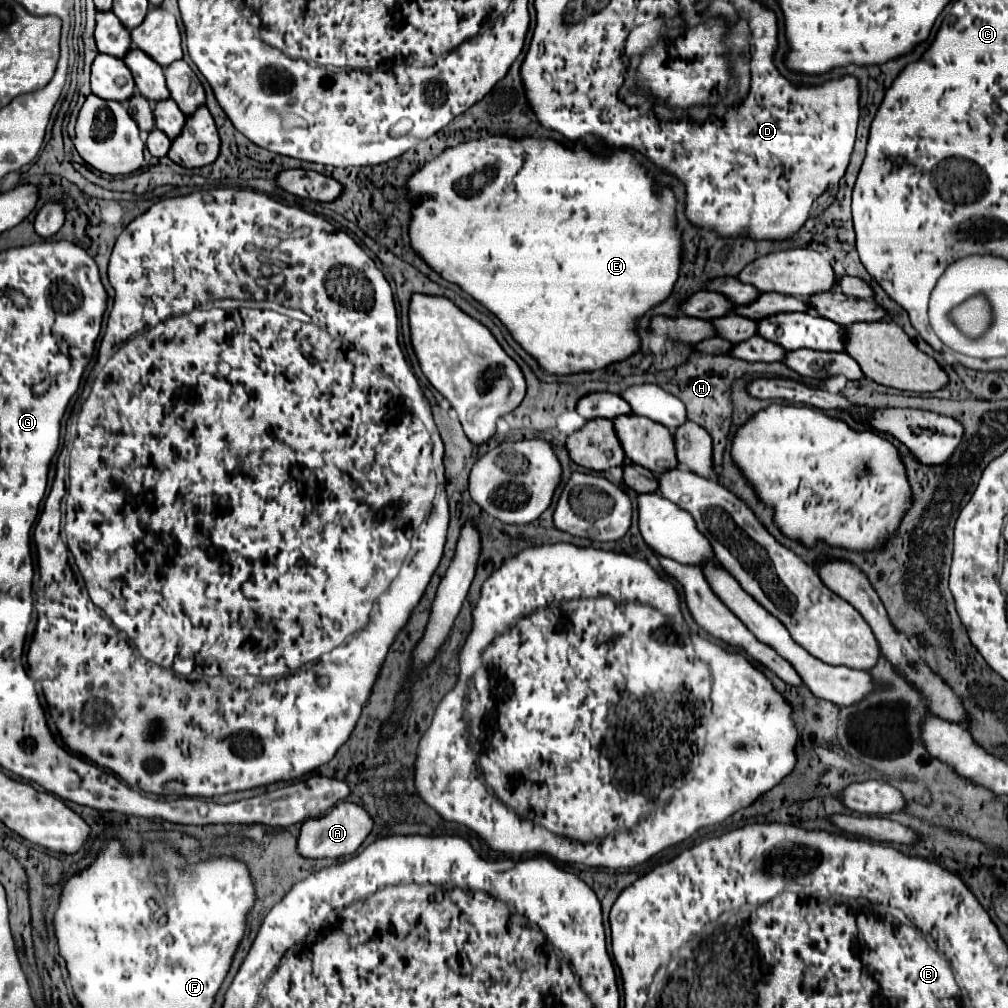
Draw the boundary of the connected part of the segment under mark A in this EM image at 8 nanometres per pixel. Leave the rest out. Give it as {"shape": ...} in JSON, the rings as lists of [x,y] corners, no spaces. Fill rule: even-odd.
{"shape":[[[340,801],[326,815],[302,823],[300,837],[298,837],[298,851],[300,855],[312,859],[322,859],[322,857],[338,859],[338,857],[354,855],[358,847],[364,843],[364,839],[368,837],[368,833],[372,831],[372,827],[374,827],[374,819],[362,805]]]}

